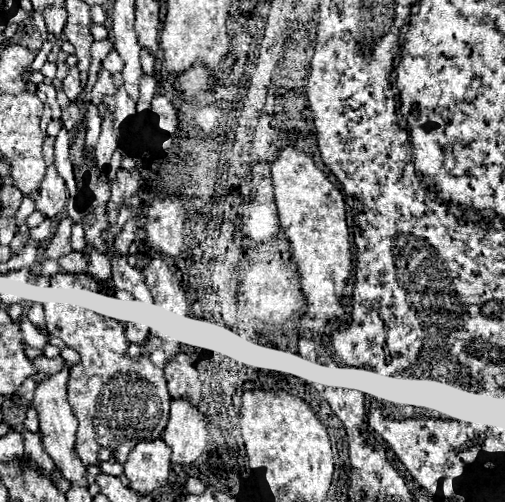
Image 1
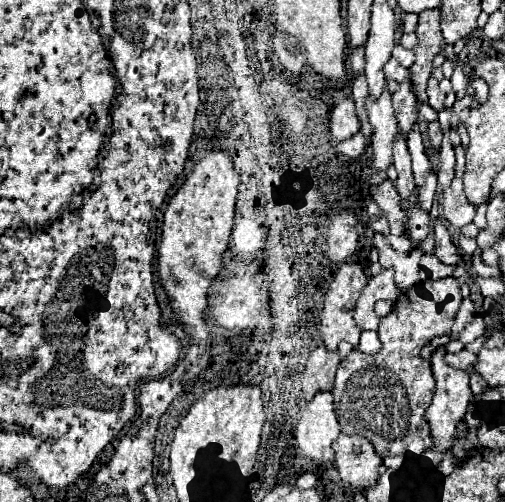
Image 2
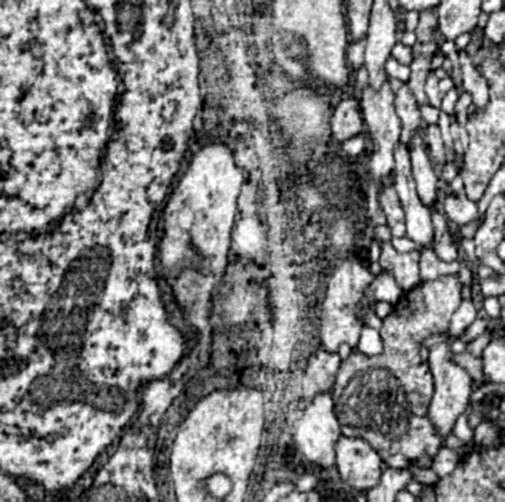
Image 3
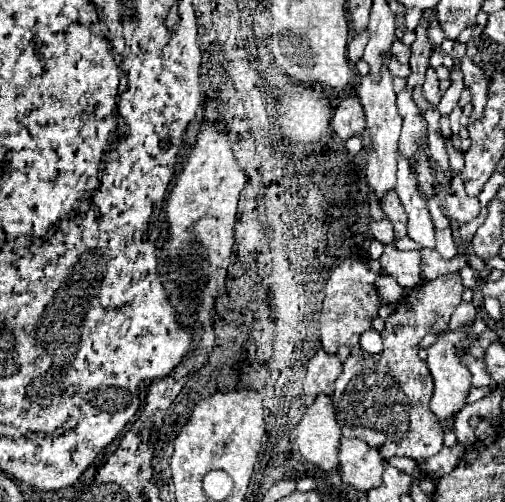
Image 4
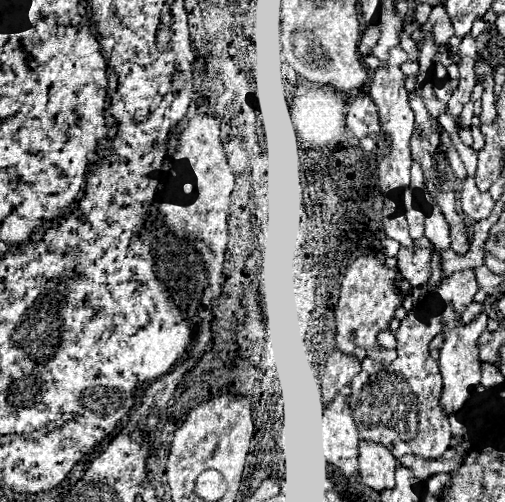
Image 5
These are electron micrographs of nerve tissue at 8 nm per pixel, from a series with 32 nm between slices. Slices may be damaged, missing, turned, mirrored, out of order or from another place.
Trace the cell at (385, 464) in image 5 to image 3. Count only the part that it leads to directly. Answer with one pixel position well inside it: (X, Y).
(359, 465)

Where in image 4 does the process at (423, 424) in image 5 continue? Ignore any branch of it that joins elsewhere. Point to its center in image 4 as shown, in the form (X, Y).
(386, 401)

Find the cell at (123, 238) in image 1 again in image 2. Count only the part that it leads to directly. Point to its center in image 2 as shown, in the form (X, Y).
(406, 266)

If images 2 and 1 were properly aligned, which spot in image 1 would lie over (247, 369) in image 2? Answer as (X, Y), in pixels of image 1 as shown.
(255, 377)

